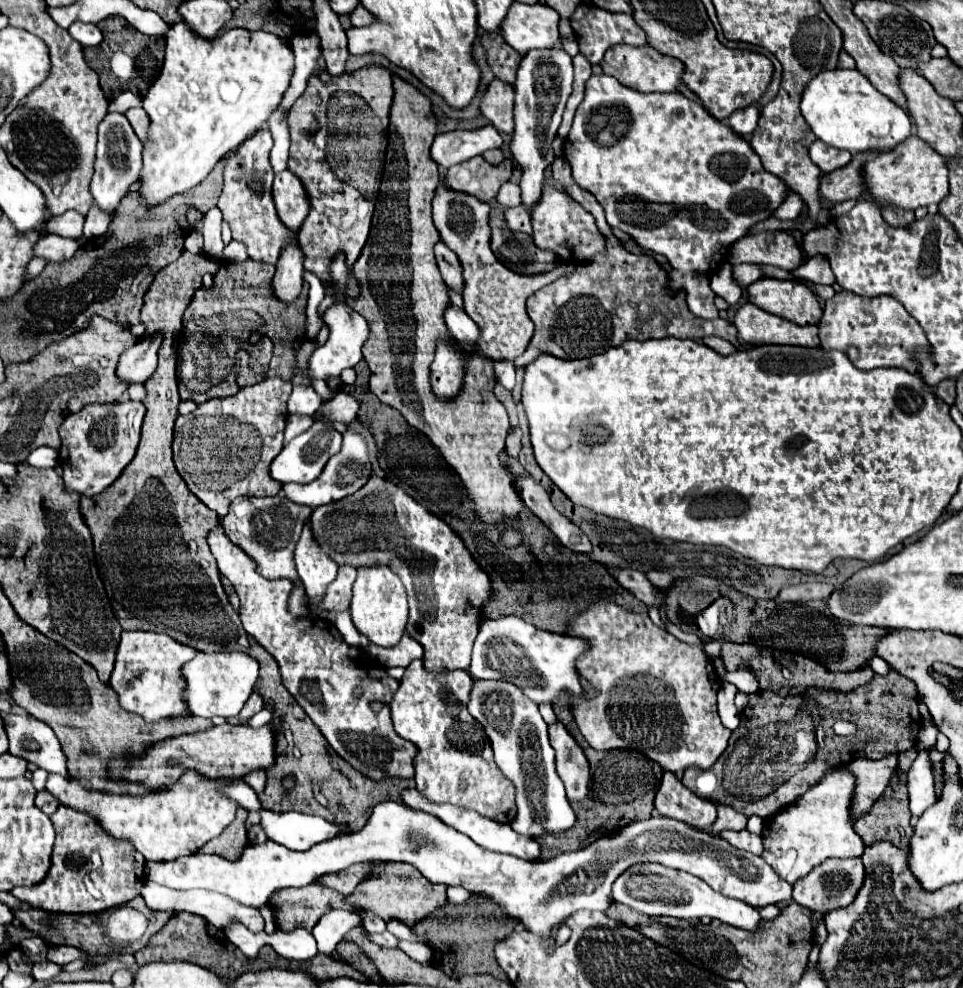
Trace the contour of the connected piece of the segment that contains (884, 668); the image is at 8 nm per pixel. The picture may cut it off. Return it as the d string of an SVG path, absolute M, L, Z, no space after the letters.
M872 657L872 659L868 661L868 667L872 667L872 669L874 669L874 673L878 673L878 675L888 675L888 673L892 671L890 663L888 663L888 661L884 661L882 657Z

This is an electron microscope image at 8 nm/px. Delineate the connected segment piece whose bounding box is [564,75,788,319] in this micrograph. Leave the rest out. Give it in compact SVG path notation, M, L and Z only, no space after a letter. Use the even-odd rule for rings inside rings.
M592 75L586 83L586 95L582 99L582 103L578 105L576 109L576 115L574 115L574 123L572 123L572 129L570 129L570 135L566 137L566 145L564 145L564 159L570 163L572 167L572 177L574 181L590 191L598 203L604 207L606 211L606 219L612 227L616 229L622 229L624 233L632 235L636 239L636 243L644 249L650 249L654 253L660 253L660 255L666 255L670 265L674 267L674 271L670 273L670 281L672 281L672 287L674 291L676 289L684 289L686 291L686 303L690 307L690 311L696 315L696 317L702 317L702 319L718 319L718 309L714 305L714 291L710 289L710 281L708 281L708 271L720 267L720 263L724 263L724 257L726 257L726 251L728 247L738 241L740 237L746 235L746 231L758 223L758 221L764 221L772 215L772 211L786 199L786 185L774 177L772 173L768 173L762 163L760 163L760 157L752 151L750 143L740 137L738 133L734 133L730 127L722 125L718 119L714 119L700 103L696 101L690 101L686 99L684 95L674 95L674 93L640 93L636 89L630 89L630 87L624 87L618 79L610 77L610 75ZM694 271L704 271L706 275L704 277L696 277Z

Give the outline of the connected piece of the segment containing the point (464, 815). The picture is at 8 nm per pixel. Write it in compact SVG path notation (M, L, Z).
M406 789L406 791L402 791L402 799L404 799L406 805L410 805L412 809L424 809L424 811L436 815L436 817L442 819L446 825L458 829L460 833L468 835L472 841L476 841L478 845L482 845L482 847L486 847L486 849L490 849L490 851L516 855L516 857L520 857L520 859L528 859L528 861L538 859L540 853L542 853L542 847L538 845L536 839L532 839L532 837L522 837L522 835L516 833L516 831L510 827L510 824L496 823L496 821L486 819L486 817L482 817L482 815L478 815L476 811L470 811L470 809L462 811L460 807L454 807L454 805L436 805L436 803L430 803L430 801L422 799L416 789Z

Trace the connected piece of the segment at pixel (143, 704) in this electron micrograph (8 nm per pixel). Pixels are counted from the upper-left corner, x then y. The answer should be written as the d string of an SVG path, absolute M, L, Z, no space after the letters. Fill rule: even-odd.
M124 631L110 677L110 687L118 693L120 707L128 713L142 715L142 719L150 723L162 719L184 719L190 715L190 711L186 711L186 703L182 703L182 687L186 687L182 667L194 659L194 655L198 655L198 651L164 633Z

